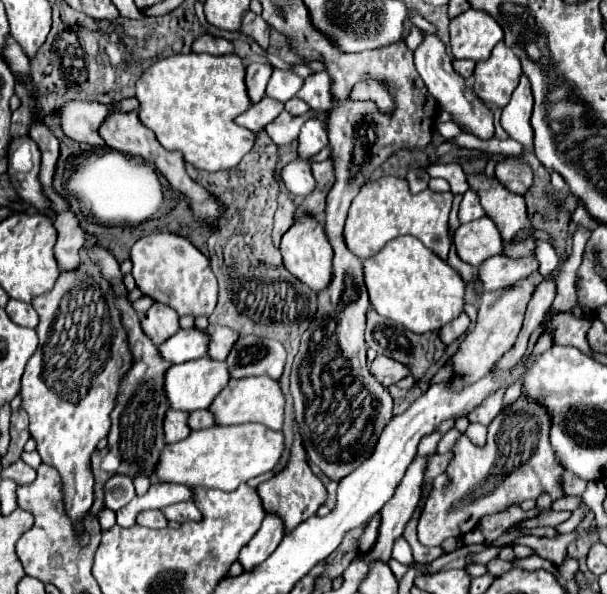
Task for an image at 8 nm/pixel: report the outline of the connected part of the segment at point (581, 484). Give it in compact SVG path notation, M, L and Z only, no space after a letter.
M564 471L560 480L564 495L567 496L581 496L585 489L586 484L584 480L574 476L571 472Z

